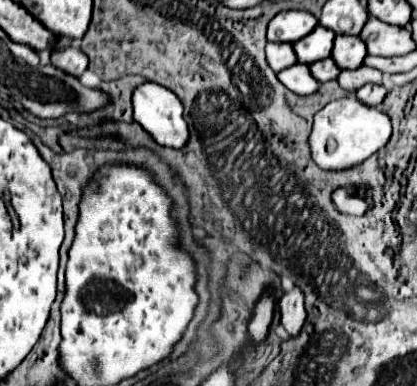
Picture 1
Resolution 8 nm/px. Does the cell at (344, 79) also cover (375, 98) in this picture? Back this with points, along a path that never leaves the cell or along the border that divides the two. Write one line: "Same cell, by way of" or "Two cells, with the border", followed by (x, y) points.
Two cells, with the border (355, 95), (356, 92), (361, 87), (364, 87), (367, 83), (382, 84), (384, 82)

